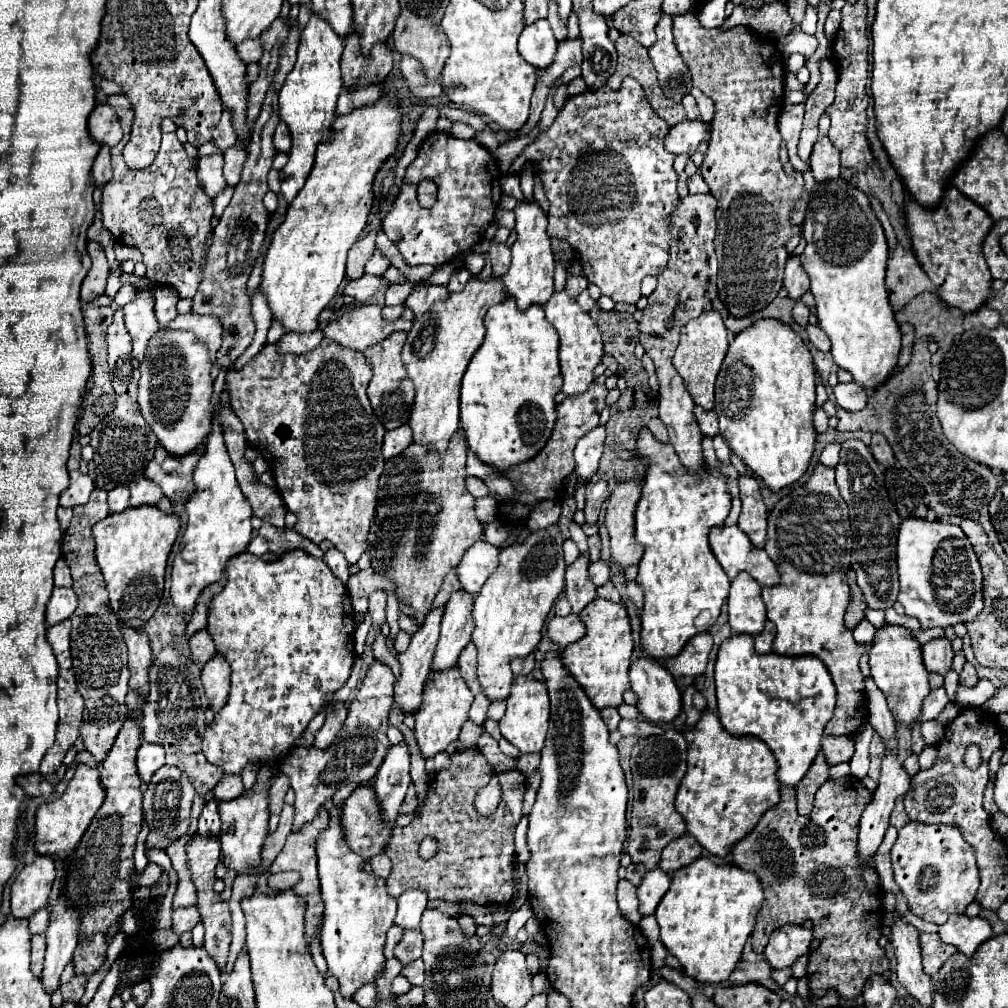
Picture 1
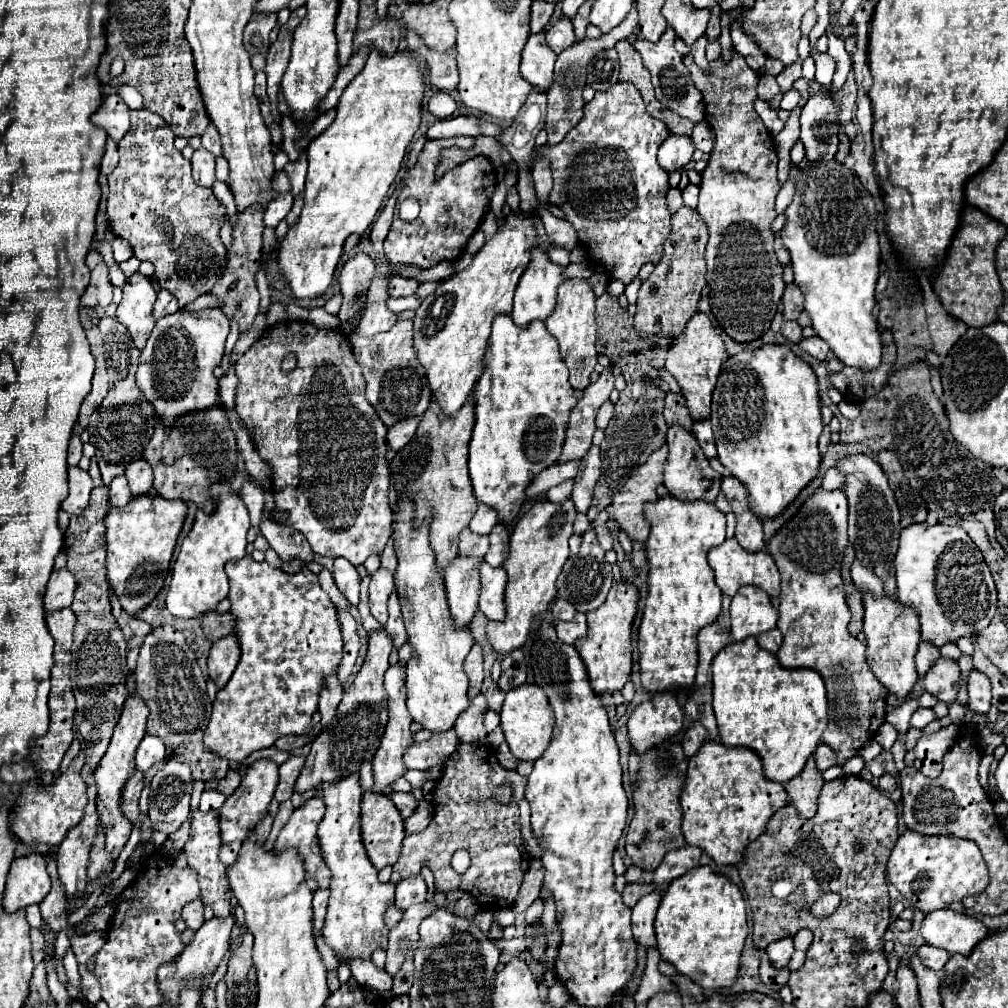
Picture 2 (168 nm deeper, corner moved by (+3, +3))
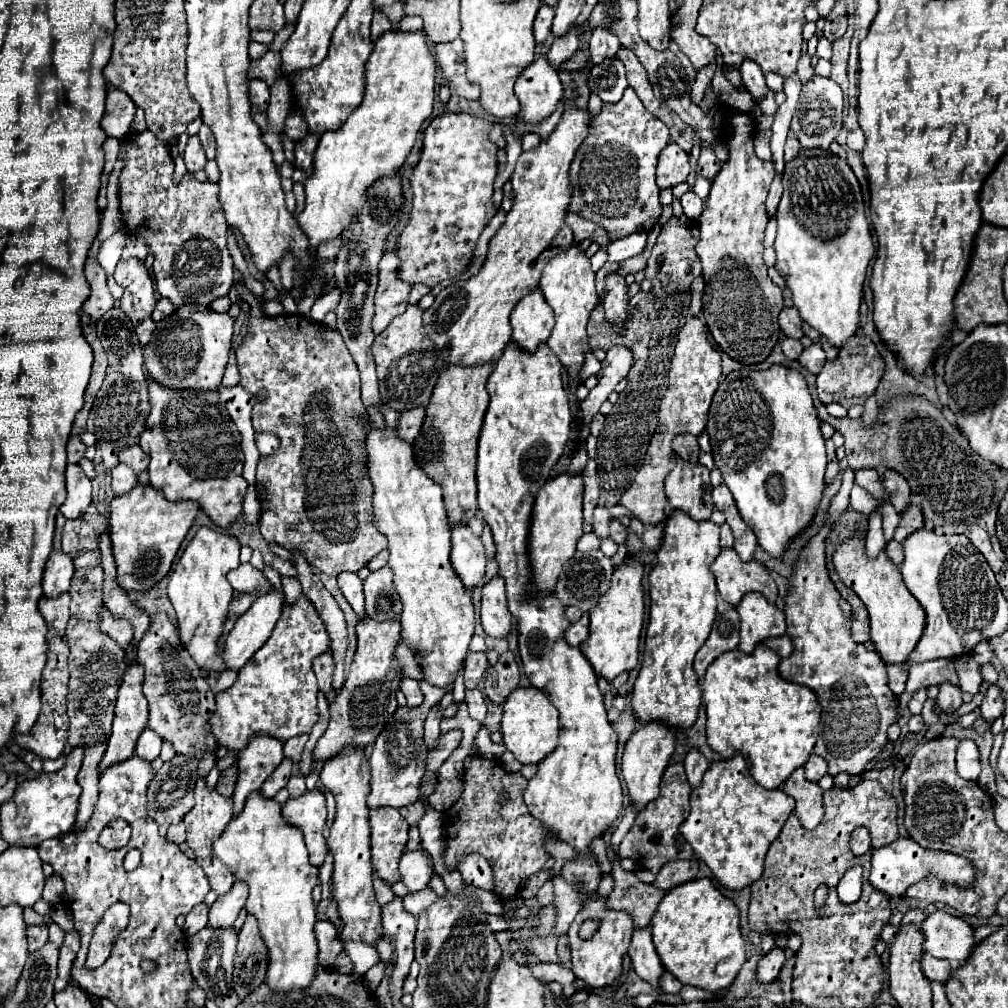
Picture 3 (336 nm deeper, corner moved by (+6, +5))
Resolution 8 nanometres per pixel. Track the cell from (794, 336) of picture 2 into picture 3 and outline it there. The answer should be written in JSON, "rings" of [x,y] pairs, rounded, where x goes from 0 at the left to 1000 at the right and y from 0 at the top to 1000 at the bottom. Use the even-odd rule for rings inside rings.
{"rings":[[[778,334],[774,342],[776,342],[778,352],[780,352],[784,358],[790,358],[790,356],[792,356],[792,352],[798,348],[796,340],[794,340],[794,338],[788,338],[788,336],[784,336],[784,334]]]}

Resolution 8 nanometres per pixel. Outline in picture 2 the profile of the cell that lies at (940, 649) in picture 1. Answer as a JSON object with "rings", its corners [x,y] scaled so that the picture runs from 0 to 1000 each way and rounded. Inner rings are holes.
{"rings":[[[932,652],[924,664],[916,672],[918,686],[926,688],[932,695],[939,697],[949,691],[949,676],[951,676],[951,660],[947,654]]]}

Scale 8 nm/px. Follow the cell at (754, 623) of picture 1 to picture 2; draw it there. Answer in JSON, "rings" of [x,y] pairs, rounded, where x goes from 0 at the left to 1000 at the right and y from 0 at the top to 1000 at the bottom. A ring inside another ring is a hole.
{"rings":[[[739,580],[731,586],[725,596],[723,612],[727,636],[737,636],[743,630],[755,630],[771,618],[771,606],[767,604],[763,590],[747,580]]]}

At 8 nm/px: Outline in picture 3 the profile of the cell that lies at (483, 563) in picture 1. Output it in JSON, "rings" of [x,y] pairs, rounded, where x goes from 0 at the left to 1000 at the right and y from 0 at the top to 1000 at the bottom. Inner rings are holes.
{"rings":[[[490,572],[478,584],[476,614],[480,628],[492,634],[500,634],[508,624],[508,610],[502,598],[502,582],[498,572]]]}

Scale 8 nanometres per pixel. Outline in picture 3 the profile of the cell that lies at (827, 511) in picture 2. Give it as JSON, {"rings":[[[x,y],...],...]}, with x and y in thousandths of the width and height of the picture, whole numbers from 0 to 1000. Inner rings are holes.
{"rings":[[[839,464],[835,467],[835,481],[833,489],[827,493],[825,503],[823,503],[823,511],[821,511],[821,519],[819,523],[806,535],[806,539],[796,547],[790,564],[788,564],[788,572],[784,574],[786,584],[780,590],[780,616],[782,616],[782,632],[788,638],[788,648],[782,654],[776,654],[772,666],[774,672],[784,676],[784,678],[792,678],[798,680],[802,684],[806,684],[813,695],[815,701],[815,727],[812,729],[808,747],[813,749],[819,757],[821,757],[821,769],[829,771],[831,767],[841,767],[841,769],[853,769],[859,765],[859,759],[869,753],[875,743],[881,737],[879,731],[879,723],[891,715],[891,691],[881,684],[879,680],[879,660],[873,654],[871,648],[861,646],[857,640],[851,640],[845,636],[843,630],[843,616],[845,616],[845,602],[841,596],[835,594],[835,590],[829,586],[827,578],[821,572],[821,564],[819,564],[819,533],[827,521],[827,517],[831,515],[831,511],[835,511],[841,503],[841,493],[843,493],[843,485],[847,481],[847,467]]]}

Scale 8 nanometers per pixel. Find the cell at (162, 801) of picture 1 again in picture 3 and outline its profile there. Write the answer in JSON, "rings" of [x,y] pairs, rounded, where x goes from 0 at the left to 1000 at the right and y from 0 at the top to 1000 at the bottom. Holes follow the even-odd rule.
{"rings":[[[179,751],[165,755],[159,765],[153,769],[147,783],[147,807],[159,820],[175,818],[183,813],[183,809],[192,801],[192,779],[196,773],[196,753],[194,751]]]}

